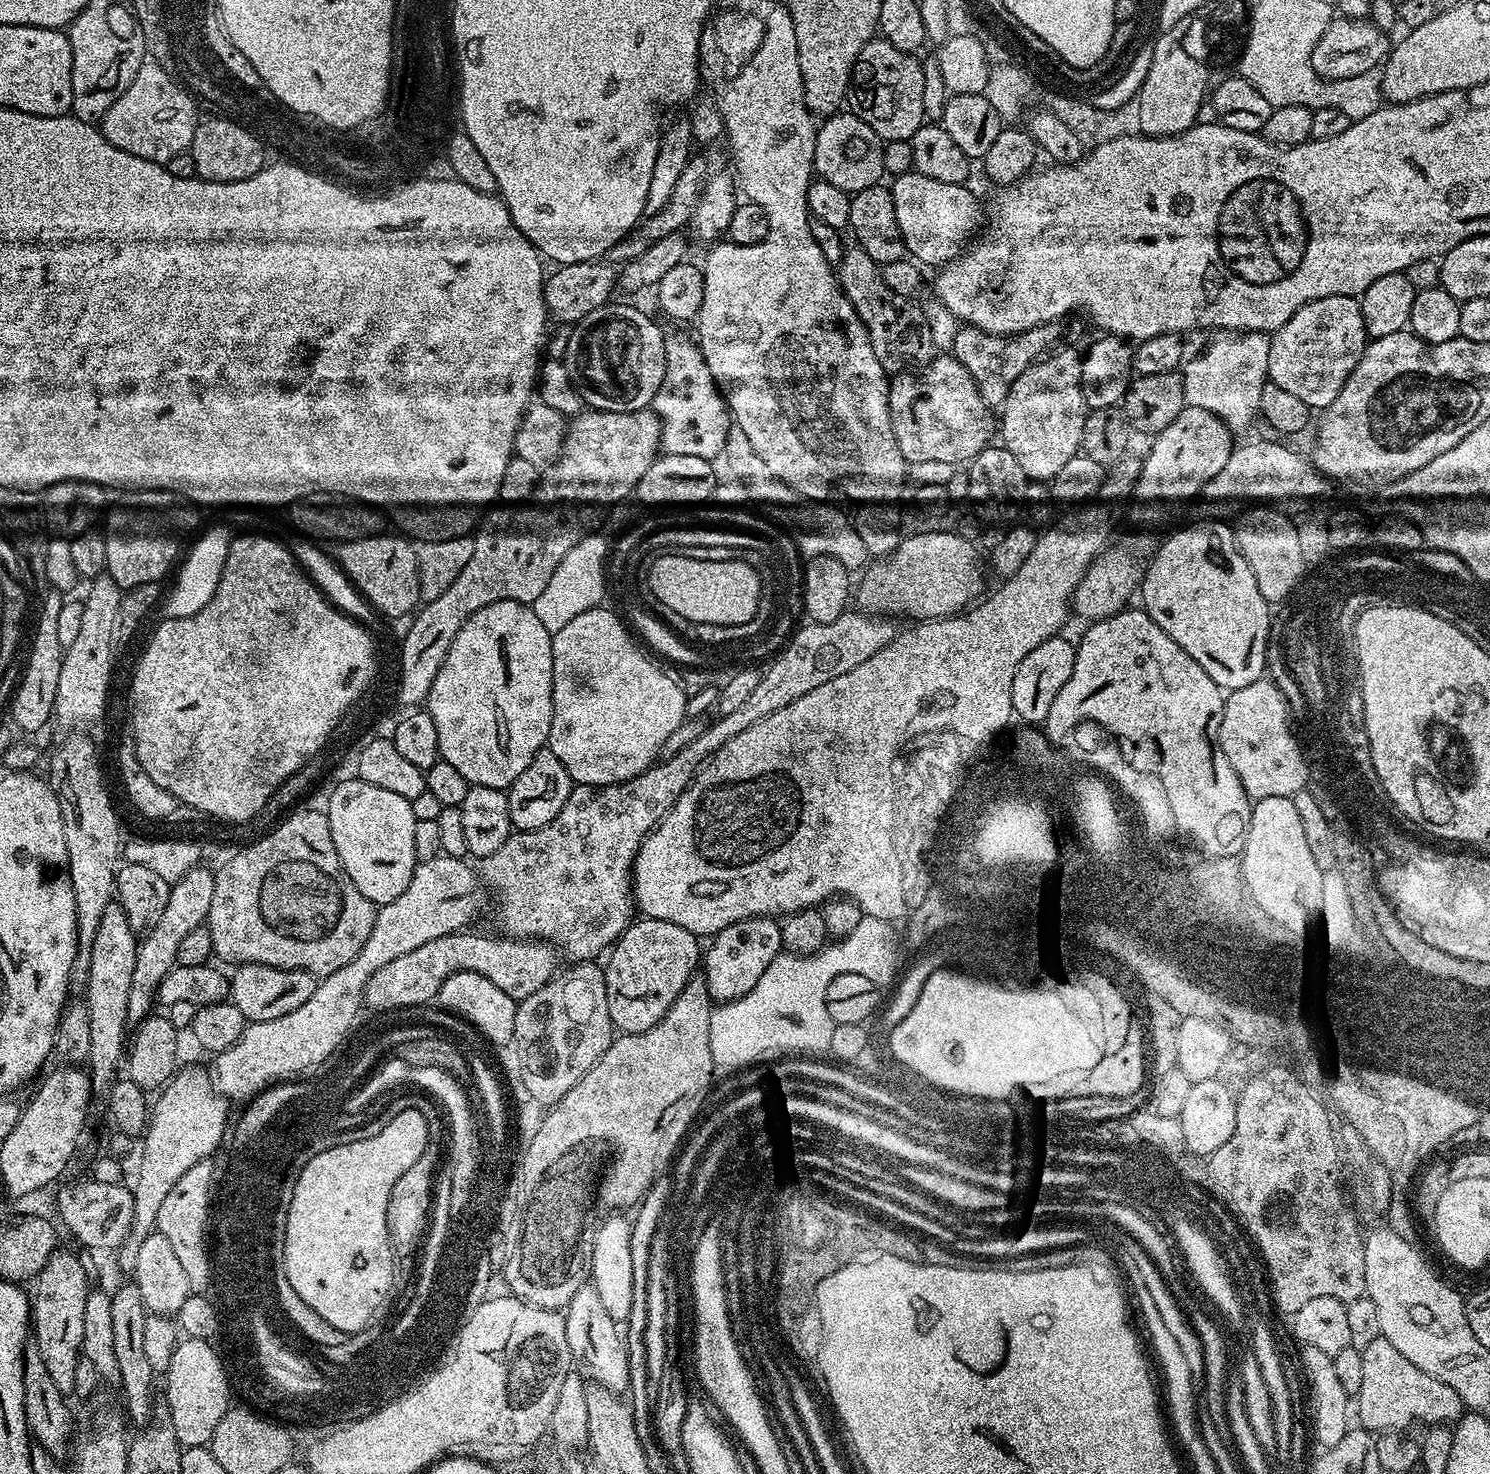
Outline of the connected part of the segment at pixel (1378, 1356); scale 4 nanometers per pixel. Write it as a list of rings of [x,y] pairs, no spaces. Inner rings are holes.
[[[1379,1336],[1370,1346],[1360,1349],[1362,1354],[1362,1390],[1354,1397],[1354,1412],[1360,1415],[1359,1427],[1373,1433],[1403,1433],[1411,1424],[1435,1426],[1459,1421],[1466,1409],[1462,1398],[1446,1386],[1446,1382],[1438,1382],[1438,1378],[1430,1378],[1430,1374],[1422,1374],[1414,1362],[1410,1362],[1390,1342]]]

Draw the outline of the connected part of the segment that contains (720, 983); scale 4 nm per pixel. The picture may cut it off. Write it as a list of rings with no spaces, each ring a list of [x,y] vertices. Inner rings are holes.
[[[755,916],[726,926],[711,937],[702,956],[702,975],[713,1001],[727,1002],[742,998],[754,988],[758,978],[782,951],[781,921],[771,916]]]

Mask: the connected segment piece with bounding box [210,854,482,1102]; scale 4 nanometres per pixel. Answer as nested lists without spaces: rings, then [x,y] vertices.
[[[438,855],[430,858],[430,862],[419,862],[416,865],[414,874],[410,878],[410,886],[394,898],[394,902],[379,905],[374,922],[374,930],[370,930],[370,938],[366,938],[366,946],[358,950],[358,958],[342,970],[334,970],[334,974],[323,977],[317,983],[314,994],[298,1006],[298,1010],[290,1010],[290,1014],[282,1014],[282,1018],[270,1018],[270,1022],[249,1023],[244,1029],[242,1038],[234,1042],[225,1052],[215,1053],[211,1057],[212,1072],[210,1071],[211,1085],[216,1088],[221,1096],[229,1101],[244,1100],[251,1101],[252,1093],[264,1080],[280,1078],[281,1075],[288,1076],[294,1071],[301,1070],[307,1059],[313,1060],[319,1056],[325,1056],[327,1061],[331,1061],[337,1055],[344,1033],[344,1028],[350,1023],[357,1022],[360,1008],[364,1004],[364,991],[366,982],[386,962],[394,962],[394,958],[402,954],[410,954],[410,950],[418,950],[418,946],[426,946],[426,942],[434,942],[434,938],[442,938],[446,934],[465,931],[468,924],[480,912],[480,892],[482,880],[477,869],[468,865],[467,859],[459,860],[453,856]]]

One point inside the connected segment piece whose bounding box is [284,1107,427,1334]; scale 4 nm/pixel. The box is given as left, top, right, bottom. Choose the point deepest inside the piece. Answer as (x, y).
(336, 1253)

